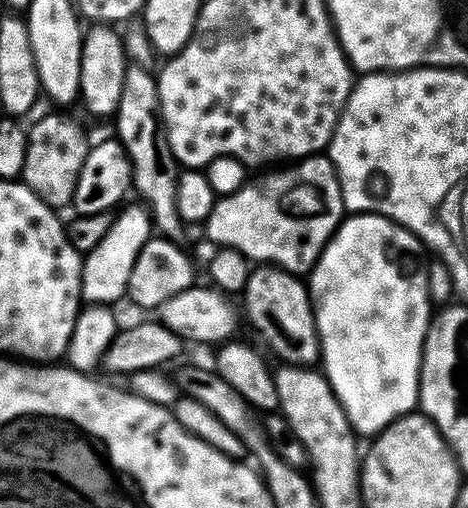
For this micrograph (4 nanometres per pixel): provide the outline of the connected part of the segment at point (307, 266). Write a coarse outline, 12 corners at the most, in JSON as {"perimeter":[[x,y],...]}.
{"perimeter":[[323,153],[218,196],[215,245],[303,277],[345,218]]}

